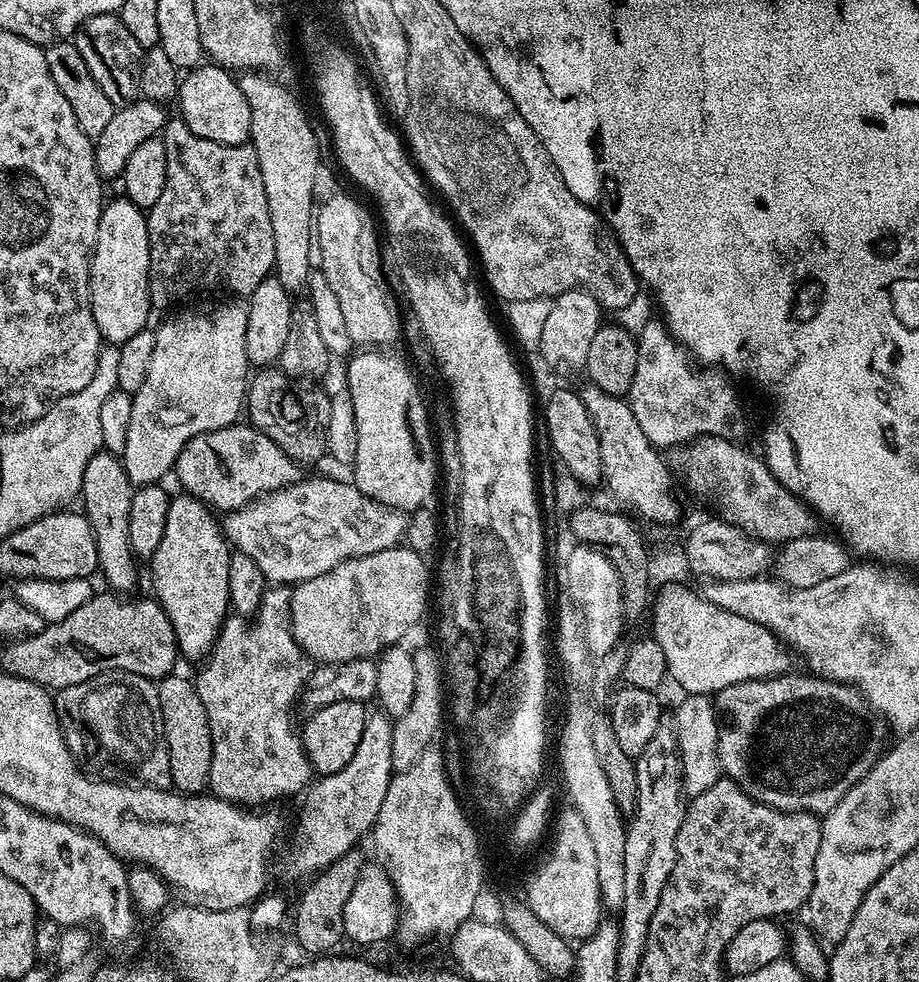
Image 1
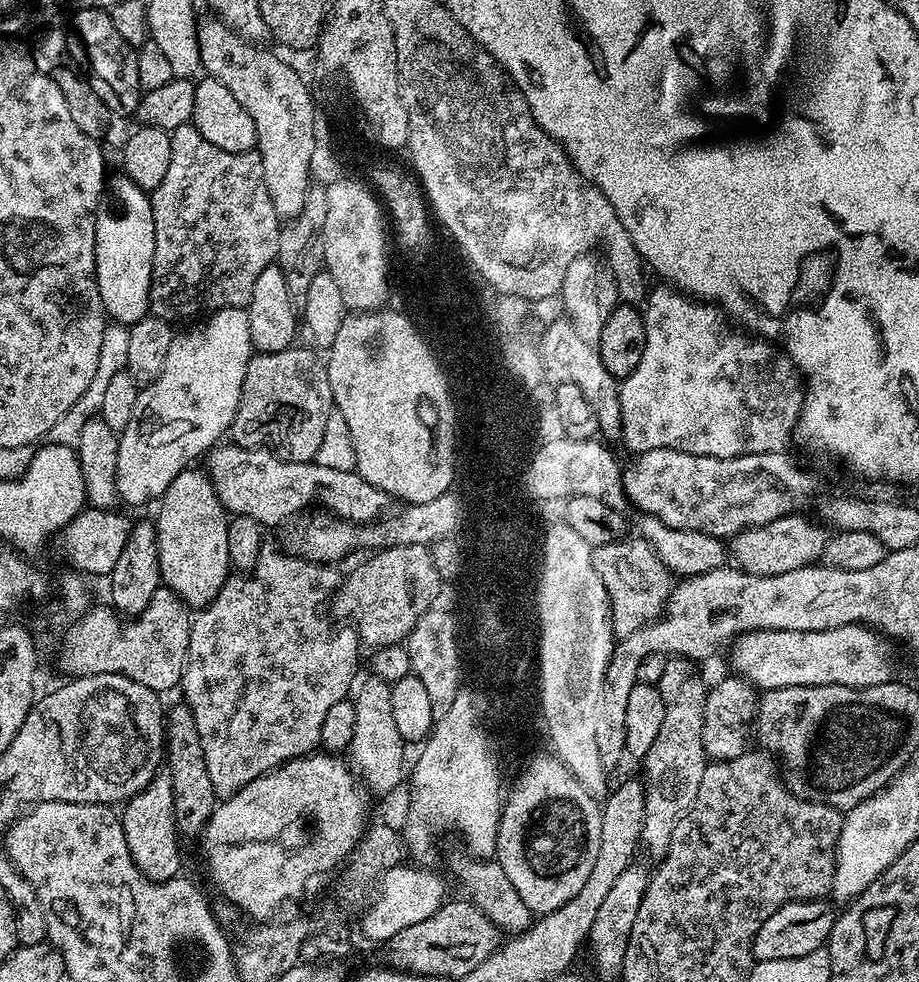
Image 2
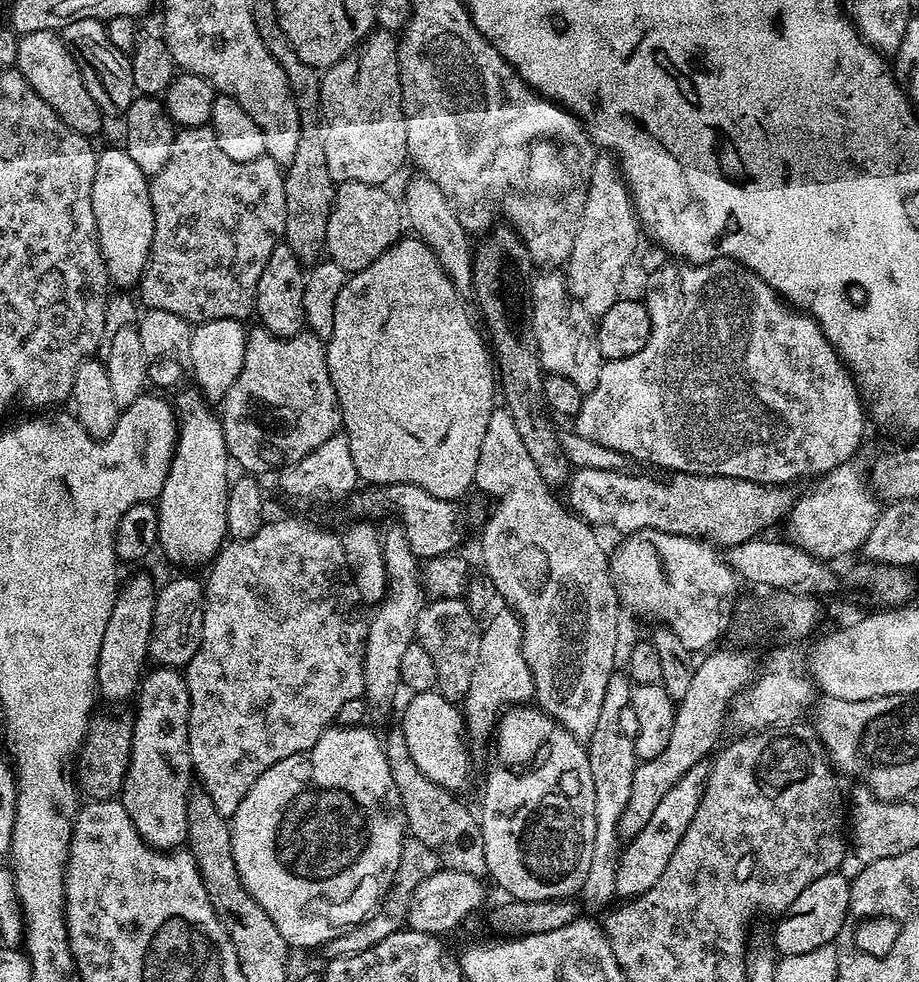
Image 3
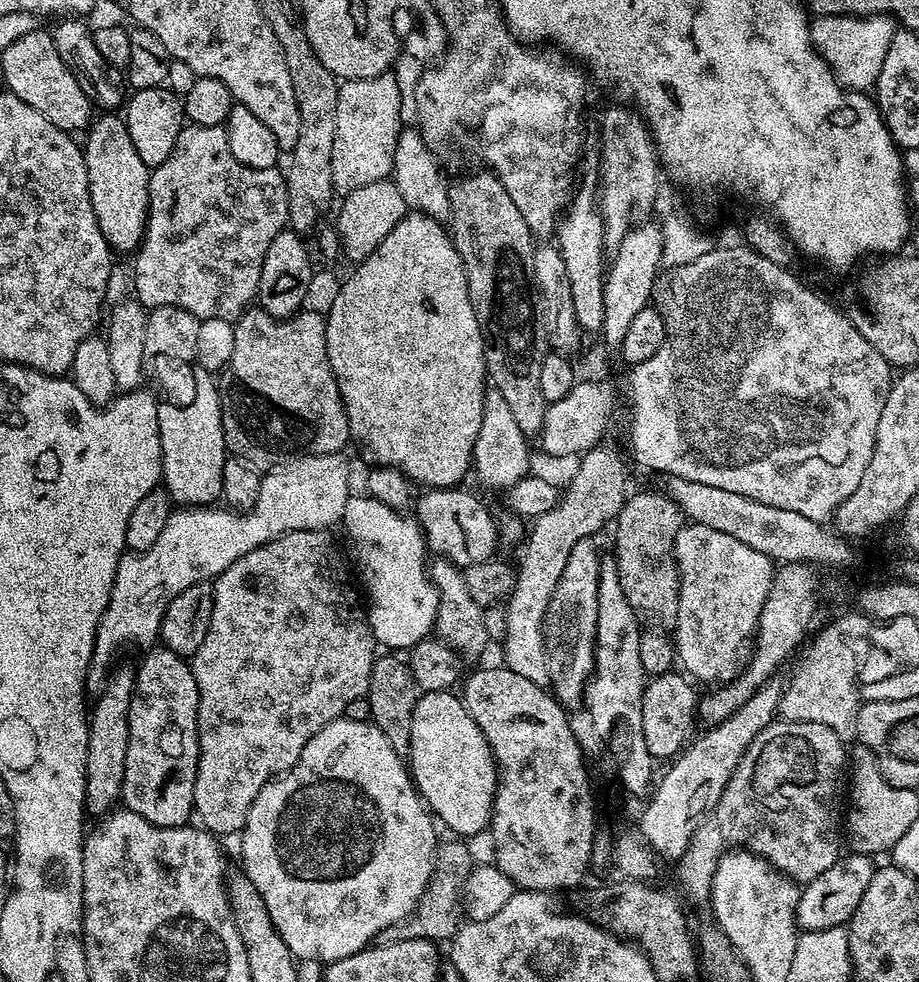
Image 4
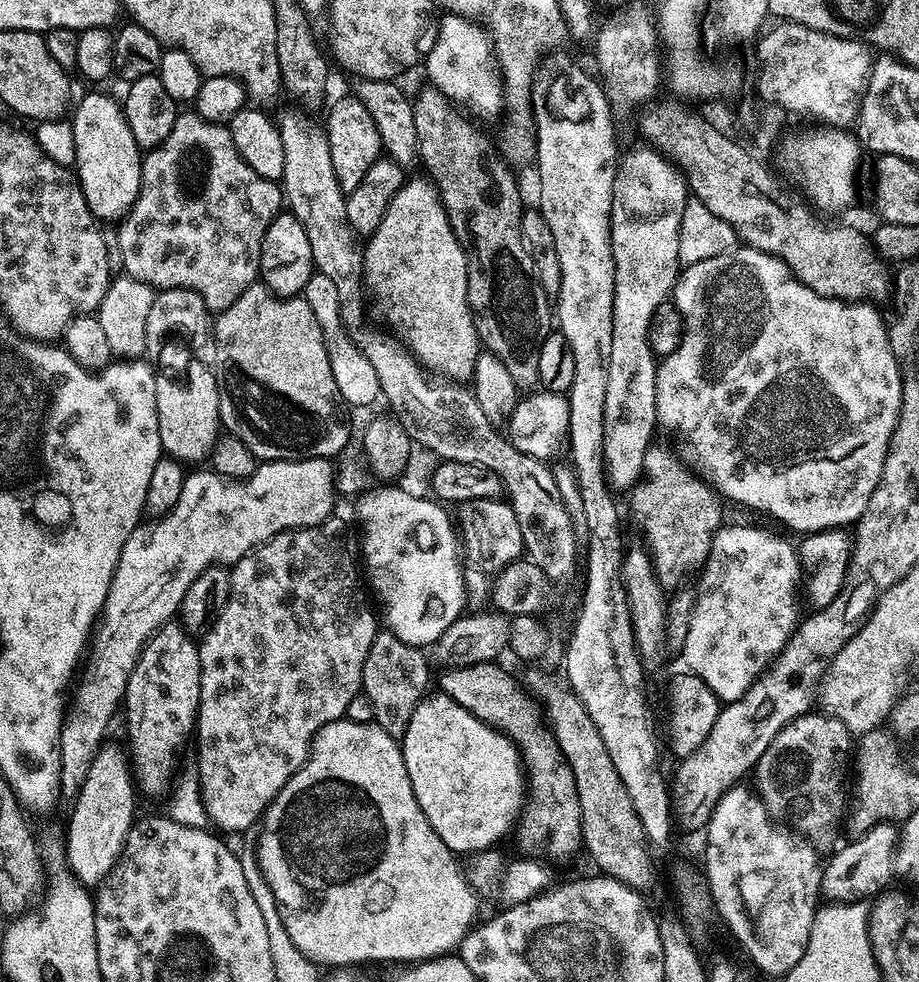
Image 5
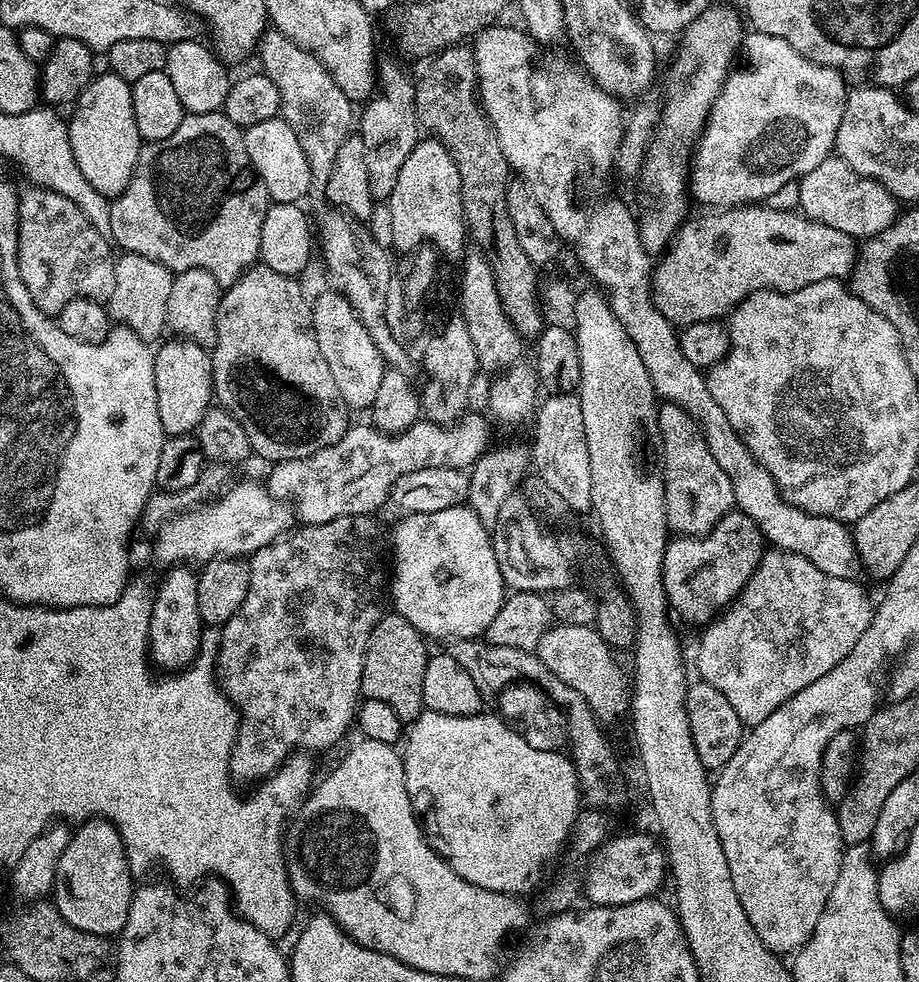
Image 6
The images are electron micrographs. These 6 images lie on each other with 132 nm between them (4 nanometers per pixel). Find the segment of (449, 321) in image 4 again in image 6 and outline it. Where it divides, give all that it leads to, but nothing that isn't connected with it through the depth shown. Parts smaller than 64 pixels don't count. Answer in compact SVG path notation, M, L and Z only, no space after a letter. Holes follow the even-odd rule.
M421 138L417 140L414 150L410 150L410 158L398 173L398 183L386 201L388 207L388 232L392 235L392 244L403 254L431 245L441 257L463 257L466 252L466 225L464 222L464 207L462 206L462 178L458 178L458 166L454 158L450 158L450 150L442 146L442 142L435 138Z

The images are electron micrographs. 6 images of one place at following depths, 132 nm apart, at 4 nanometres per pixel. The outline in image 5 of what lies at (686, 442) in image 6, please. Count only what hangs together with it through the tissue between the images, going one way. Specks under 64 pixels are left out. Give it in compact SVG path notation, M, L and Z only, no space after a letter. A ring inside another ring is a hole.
M653 442L646 450L644 459L644 475L642 479L631 489L632 510L644 530L646 551L652 557L652 565L656 571L656 577L660 579L660 585L665 590L674 590L681 585L684 574L694 568L699 569L708 558L708 551L712 545L712 539L721 528L725 505L722 497L715 487L703 475L691 472L666 445Z

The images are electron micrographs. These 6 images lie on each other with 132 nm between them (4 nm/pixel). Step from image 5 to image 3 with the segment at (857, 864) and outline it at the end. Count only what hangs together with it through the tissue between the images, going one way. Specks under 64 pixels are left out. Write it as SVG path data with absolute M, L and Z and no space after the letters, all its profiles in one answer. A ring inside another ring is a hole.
M839 871L818 878L779 917L776 924L776 944L774 948L781 957L806 954L822 946L833 943L839 936L842 926L849 920L848 907L852 901L852 885L849 877L840 876Z

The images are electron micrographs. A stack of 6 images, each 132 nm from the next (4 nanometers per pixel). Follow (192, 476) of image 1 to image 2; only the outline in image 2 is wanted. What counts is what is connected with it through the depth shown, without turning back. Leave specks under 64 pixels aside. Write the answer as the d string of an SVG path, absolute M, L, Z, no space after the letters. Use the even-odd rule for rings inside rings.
M237 444L226 445L214 448L206 458L206 468L215 492L225 511L233 515L251 516L262 526L283 525L301 515L313 507L311 504L315 496L325 504L321 504L325 509L353 522L379 521L385 515L384 507L390 504L390 497L370 486L370 482L366 482L366 478L362 478L357 471L330 470L330 466L315 462L275 456L267 452L264 446L243 448Z

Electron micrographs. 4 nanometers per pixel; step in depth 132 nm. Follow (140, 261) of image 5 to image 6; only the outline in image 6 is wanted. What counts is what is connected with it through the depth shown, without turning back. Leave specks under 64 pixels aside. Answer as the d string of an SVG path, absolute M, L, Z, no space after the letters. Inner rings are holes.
M220 110L191 113L185 115L182 126L170 138L149 140L141 147L126 190L109 203L110 237L117 249L162 262L174 274L195 268L206 270L226 290L260 260L262 218L266 218L269 203L266 186L246 154L241 128Z

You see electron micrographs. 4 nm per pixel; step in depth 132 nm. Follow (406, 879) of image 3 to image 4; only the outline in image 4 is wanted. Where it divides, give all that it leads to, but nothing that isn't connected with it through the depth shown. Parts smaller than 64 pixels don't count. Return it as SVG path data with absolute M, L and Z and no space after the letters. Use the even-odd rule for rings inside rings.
M448 838L445 842L436 845L436 866L432 869L432 877L426 886L426 890L420 899L420 907L415 913L400 923L382 930L378 940L382 944L393 944L399 940L430 940L433 942L447 941L450 936L448 923L456 916L456 903L462 900L462 893L465 891L467 879L472 874L474 861L472 852L467 848L465 841L460 838Z

